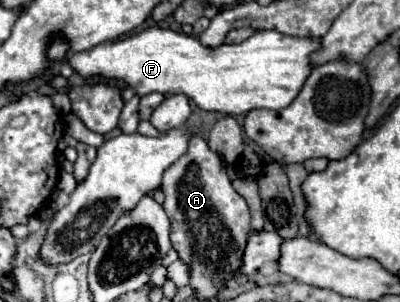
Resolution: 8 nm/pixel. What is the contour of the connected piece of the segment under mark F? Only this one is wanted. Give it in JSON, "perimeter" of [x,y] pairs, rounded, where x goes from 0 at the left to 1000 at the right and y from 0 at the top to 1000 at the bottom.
{"perimeter":[[[370,93],[340,119],[325,119],[315,132],[265,139],[230,166],[195,172],[175,185],[175,219],[200,238],[210,258],[220,252],[260,252],[270,265],[310,265],[315,278],[335,285],[345,318],[365,318],[375,305],[405,305],[405,311],[465,311],[485,344],[505,364],[525,371],[555,371],[555,377],[615,377],[635,358],[675,358],[700,364],[720,351],[740,311],[750,305],[760,265],[775,245],[775,205],[770,185],[780,166],[800,152],[795,132],[780,126],[730,126],[715,113],[700,113],[690,99],[655,99],[625,119],[615,139],[600,146],[555,146],[555,152],[505,152],[490,119],[470,119],[435,99],[410,93]]]}

